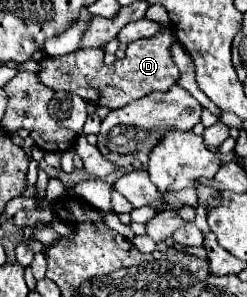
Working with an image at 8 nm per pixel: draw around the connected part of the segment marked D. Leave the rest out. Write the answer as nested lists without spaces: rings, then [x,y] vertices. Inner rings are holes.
[[[170,29],[157,33],[151,39],[137,39],[127,45],[125,57],[117,59],[109,67],[103,63],[103,51],[91,47],[77,49],[75,53],[63,57],[45,57],[41,61],[43,71],[39,71],[39,79],[51,89],[77,93],[95,105],[107,105],[111,109],[125,107],[135,99],[141,99],[153,91],[167,91],[173,83],[177,83],[179,69],[169,53],[169,47],[175,40],[175,34]]]

